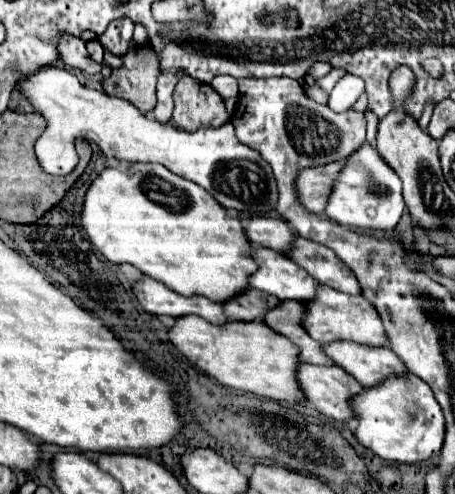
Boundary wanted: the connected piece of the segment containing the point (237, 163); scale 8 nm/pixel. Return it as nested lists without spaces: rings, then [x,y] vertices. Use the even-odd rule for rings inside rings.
[[[39,66],[31,74],[21,74],[17,88],[47,122],[45,132],[35,144],[35,154],[41,168],[49,174],[69,174],[77,166],[75,140],[85,138],[95,142],[109,158],[163,164],[173,174],[205,188],[221,206],[237,212],[271,216],[277,208],[277,184],[271,166],[265,164],[255,150],[237,140],[231,122],[221,128],[185,132],[171,124],[147,118],[123,98],[113,98],[105,92],[83,86],[75,74],[57,66]]]

